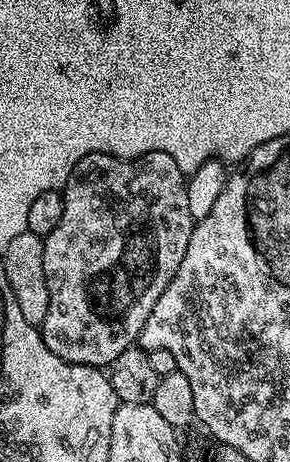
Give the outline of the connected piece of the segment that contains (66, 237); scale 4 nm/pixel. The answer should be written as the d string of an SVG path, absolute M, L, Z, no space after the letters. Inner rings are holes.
M91 152L86 158L72 167L70 178L62 189L64 205L62 206L62 218L58 226L50 230L50 234L43 237L44 249L42 250L42 270L46 270L46 282L50 290L50 306L46 306L46 318L39 325L40 336L66 362L75 364L88 364L91 368L103 369L111 366L114 358L122 354L122 350L133 347L139 341L142 334L142 326L146 326L146 318L150 318L150 310L154 310L154 302L162 298L162 290L170 286L174 274L178 274L178 266L182 266L182 258L186 258L186 246L190 246L190 234L194 227L194 221L190 214L190 198L188 197L188 181L186 174L178 170L178 162L170 158L170 154L161 152L148 152L144 156L137 156L135 160L123 160L110 154Z

